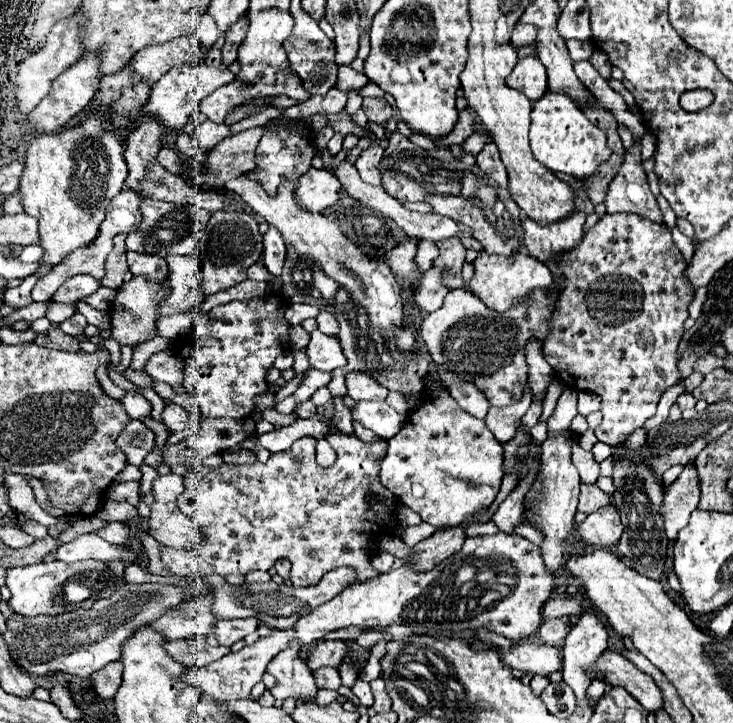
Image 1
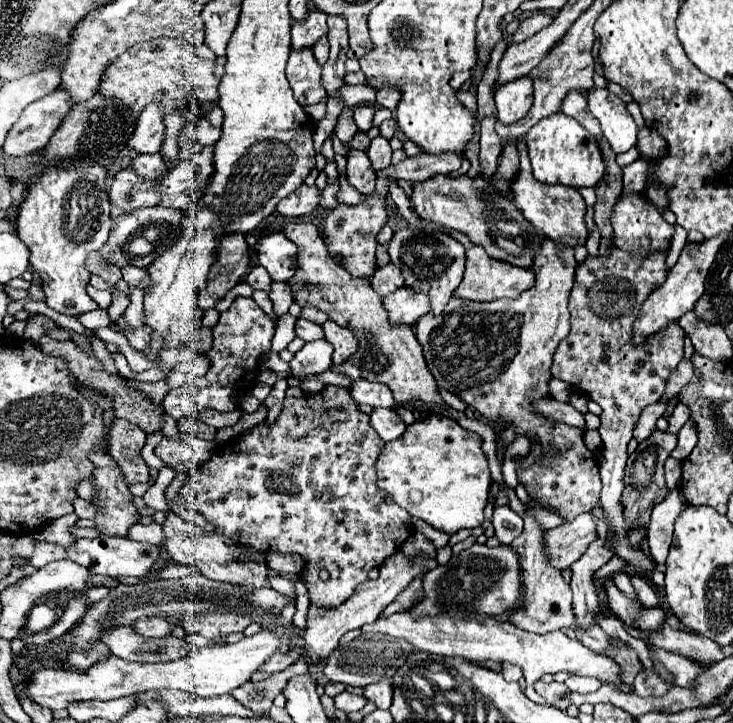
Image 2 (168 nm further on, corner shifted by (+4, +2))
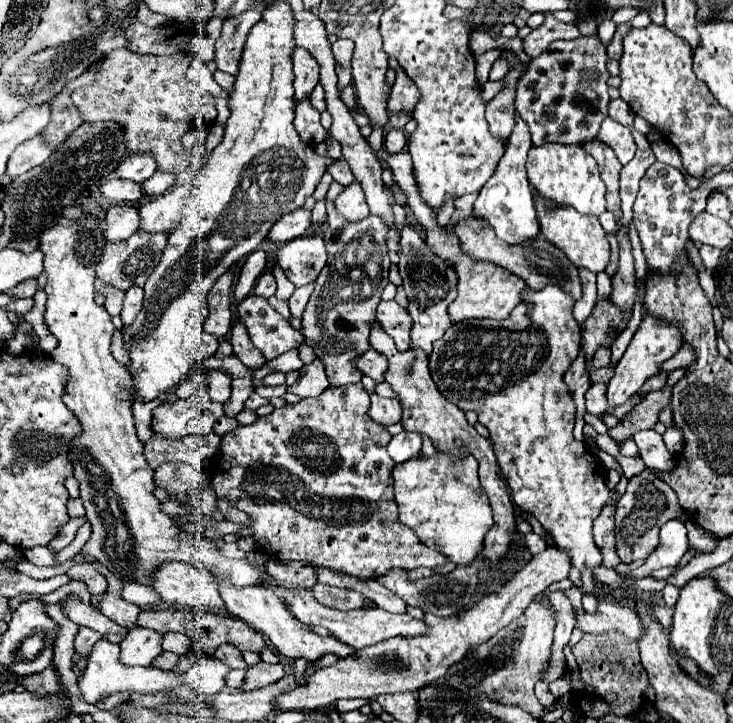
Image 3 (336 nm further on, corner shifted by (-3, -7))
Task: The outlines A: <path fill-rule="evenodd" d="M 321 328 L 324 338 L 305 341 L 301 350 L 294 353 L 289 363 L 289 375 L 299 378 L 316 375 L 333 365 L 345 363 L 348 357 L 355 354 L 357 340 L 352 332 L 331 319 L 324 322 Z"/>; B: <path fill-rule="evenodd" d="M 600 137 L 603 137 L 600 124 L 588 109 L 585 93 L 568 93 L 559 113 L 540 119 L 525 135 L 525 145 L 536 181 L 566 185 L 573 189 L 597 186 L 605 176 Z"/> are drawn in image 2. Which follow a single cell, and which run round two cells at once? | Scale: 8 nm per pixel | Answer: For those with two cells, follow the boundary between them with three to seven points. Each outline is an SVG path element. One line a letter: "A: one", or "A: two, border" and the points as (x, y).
A: two, border (324, 337), (333, 348), (331, 354), (333, 364)
B: two, border (561, 110), (568, 116), (573, 117), (598, 139)

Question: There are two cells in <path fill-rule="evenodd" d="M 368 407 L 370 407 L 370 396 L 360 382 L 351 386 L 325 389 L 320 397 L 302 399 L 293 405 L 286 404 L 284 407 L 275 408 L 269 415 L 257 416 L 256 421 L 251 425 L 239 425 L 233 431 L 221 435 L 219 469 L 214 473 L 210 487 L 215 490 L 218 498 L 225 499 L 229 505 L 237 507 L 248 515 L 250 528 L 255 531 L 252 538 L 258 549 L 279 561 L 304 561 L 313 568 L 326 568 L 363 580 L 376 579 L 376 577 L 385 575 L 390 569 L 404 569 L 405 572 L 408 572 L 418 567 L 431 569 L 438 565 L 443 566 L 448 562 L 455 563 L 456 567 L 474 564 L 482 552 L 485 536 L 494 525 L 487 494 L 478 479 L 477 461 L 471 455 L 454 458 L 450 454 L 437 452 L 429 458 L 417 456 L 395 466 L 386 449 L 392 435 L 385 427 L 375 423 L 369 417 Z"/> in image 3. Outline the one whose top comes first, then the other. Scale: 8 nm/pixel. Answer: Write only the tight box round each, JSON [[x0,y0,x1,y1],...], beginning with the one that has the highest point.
[[210,383,446,579],[392,452,494,567]]

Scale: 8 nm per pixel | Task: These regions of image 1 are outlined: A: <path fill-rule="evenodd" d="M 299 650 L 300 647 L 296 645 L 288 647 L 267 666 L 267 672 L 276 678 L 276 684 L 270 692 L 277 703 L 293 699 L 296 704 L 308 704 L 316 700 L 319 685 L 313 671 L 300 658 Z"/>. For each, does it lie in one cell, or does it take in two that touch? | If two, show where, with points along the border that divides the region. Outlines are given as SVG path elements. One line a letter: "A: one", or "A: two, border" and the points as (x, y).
A: one

